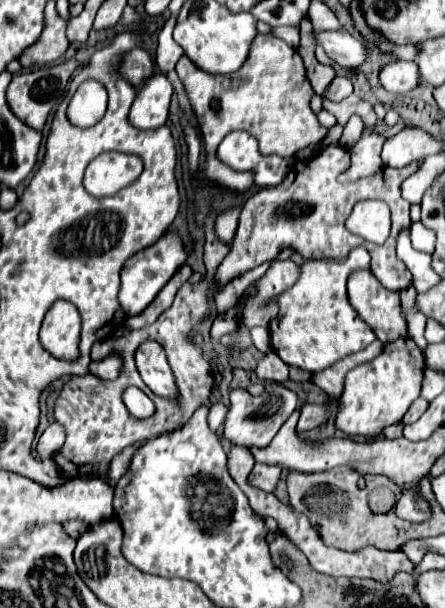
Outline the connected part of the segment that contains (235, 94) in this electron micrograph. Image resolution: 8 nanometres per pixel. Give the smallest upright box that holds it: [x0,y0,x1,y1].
[175,34,327,194]

